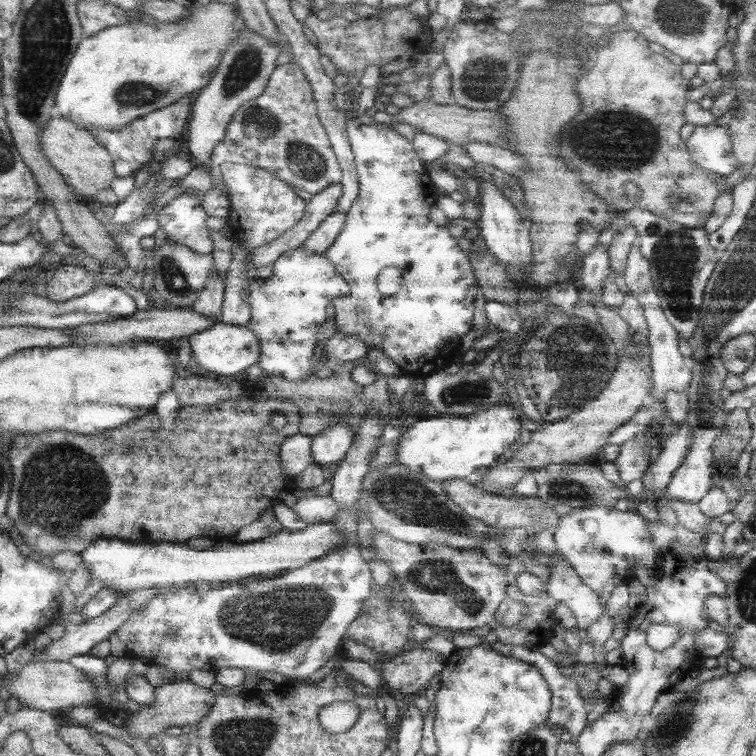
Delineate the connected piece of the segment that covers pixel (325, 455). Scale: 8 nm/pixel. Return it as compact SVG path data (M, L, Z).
M340 421L314 437L315 464L323 467L346 458L349 450L354 446L355 432L349 422Z

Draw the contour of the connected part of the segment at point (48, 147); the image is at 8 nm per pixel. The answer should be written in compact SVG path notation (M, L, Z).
M54 116L44 129L41 141L50 162L86 200L94 200L102 190L113 188L118 178L115 159L108 147L104 146L90 129L72 119Z

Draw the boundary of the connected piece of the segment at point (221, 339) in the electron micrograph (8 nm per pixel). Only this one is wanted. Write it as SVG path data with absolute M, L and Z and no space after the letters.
M219 323L216 327L196 334L189 340L194 360L212 374L234 376L256 366L263 358L263 344L249 325L232 326Z

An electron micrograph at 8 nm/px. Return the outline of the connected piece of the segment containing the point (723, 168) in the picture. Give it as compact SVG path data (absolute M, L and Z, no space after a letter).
M715 122L708 126L697 126L685 139L685 143L693 161L706 172L726 178L736 170L737 160L733 155L727 126L720 126Z

